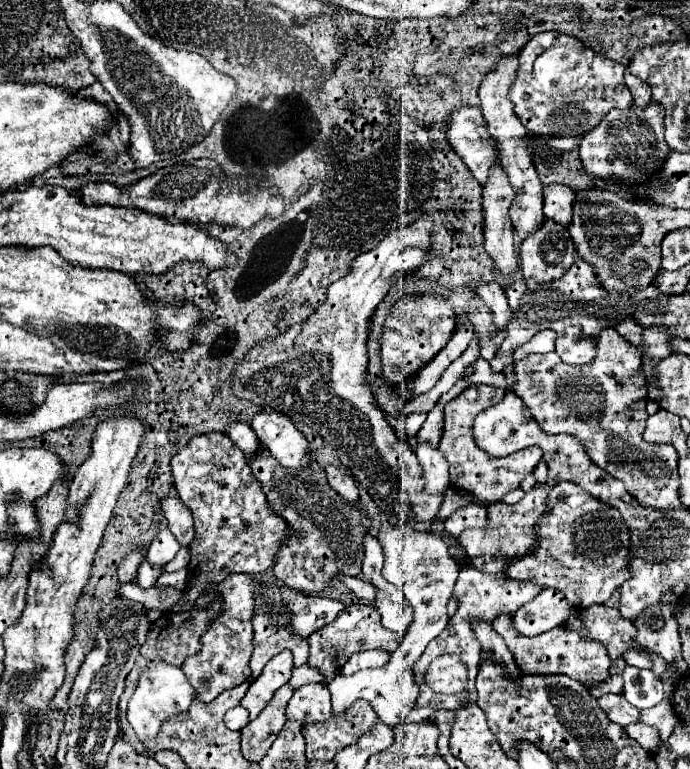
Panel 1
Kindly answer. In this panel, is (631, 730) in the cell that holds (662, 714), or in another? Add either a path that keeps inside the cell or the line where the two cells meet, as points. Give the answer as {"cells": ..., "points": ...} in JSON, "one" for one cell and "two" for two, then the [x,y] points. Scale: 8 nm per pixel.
{"cells":"two","points":[[638,722],[650,725],[652,728],[655,728],[657,730],[657,733],[659,734],[659,747],[657,747],[657,751]]}

